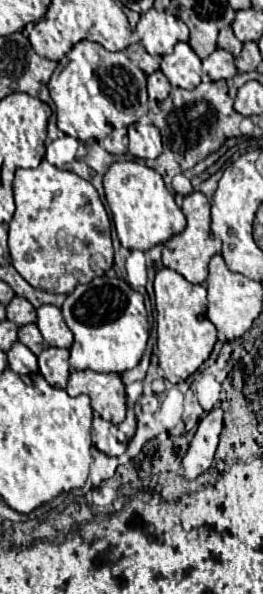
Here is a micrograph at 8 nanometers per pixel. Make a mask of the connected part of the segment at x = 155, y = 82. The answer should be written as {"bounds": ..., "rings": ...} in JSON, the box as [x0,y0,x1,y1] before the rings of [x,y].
{"bounds":[147,71,171,101],"rings":[[[155,71],[153,75],[147,77],[147,92],[151,101],[163,101],[169,95],[169,91],[171,85],[161,71]]]}

